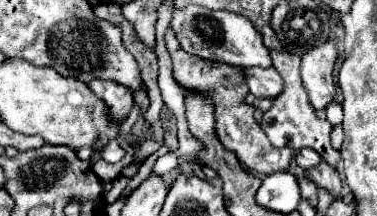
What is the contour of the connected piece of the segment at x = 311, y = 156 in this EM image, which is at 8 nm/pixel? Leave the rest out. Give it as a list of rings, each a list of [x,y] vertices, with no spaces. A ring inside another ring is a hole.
[[[301,149],[301,151],[295,155],[295,161],[299,163],[299,167],[303,167],[303,169],[307,171],[307,169],[317,167],[323,159],[321,159],[321,155],[317,155],[317,151],[313,151],[313,149]]]

